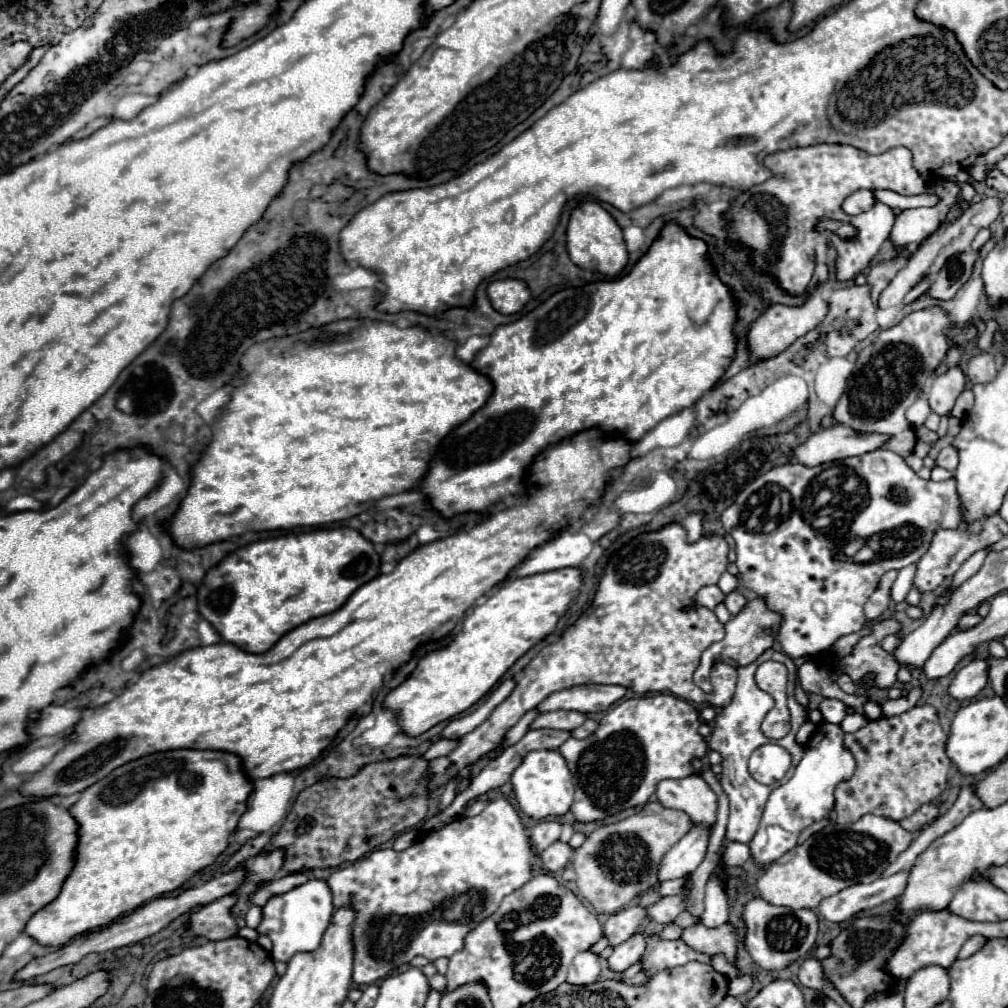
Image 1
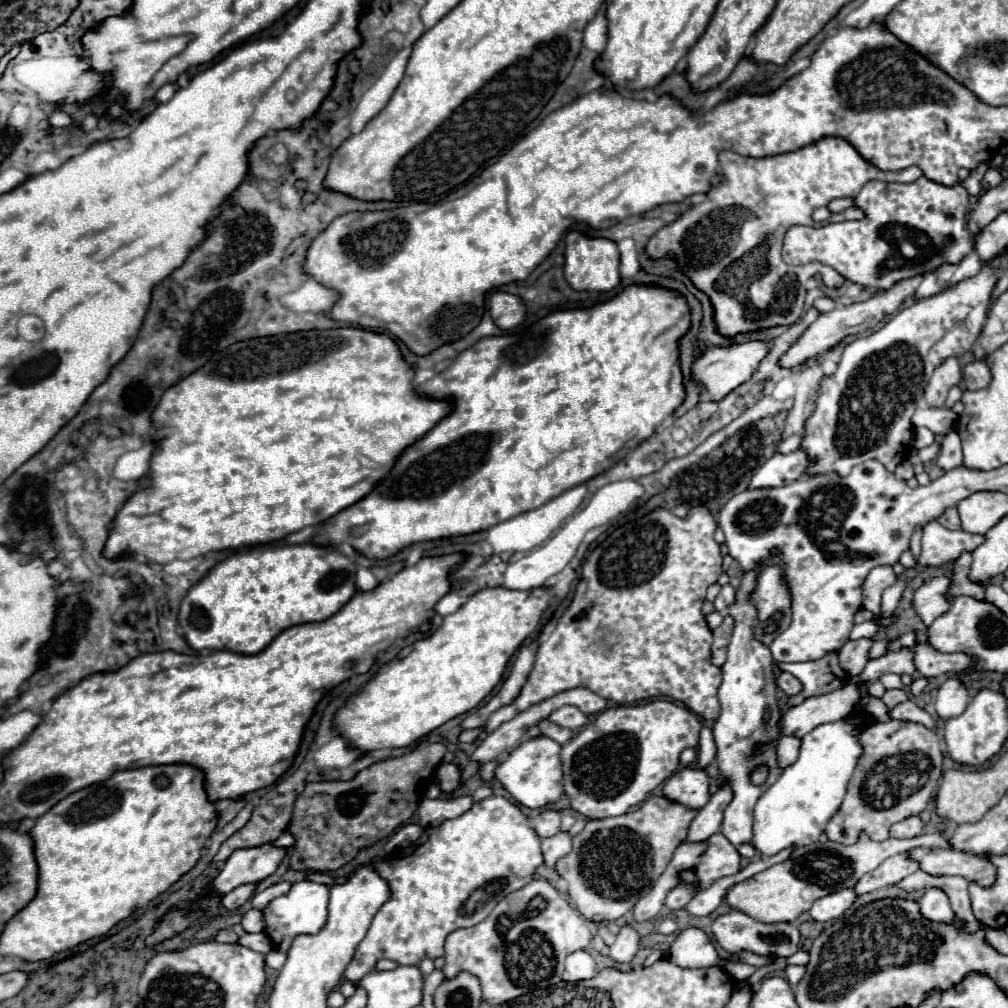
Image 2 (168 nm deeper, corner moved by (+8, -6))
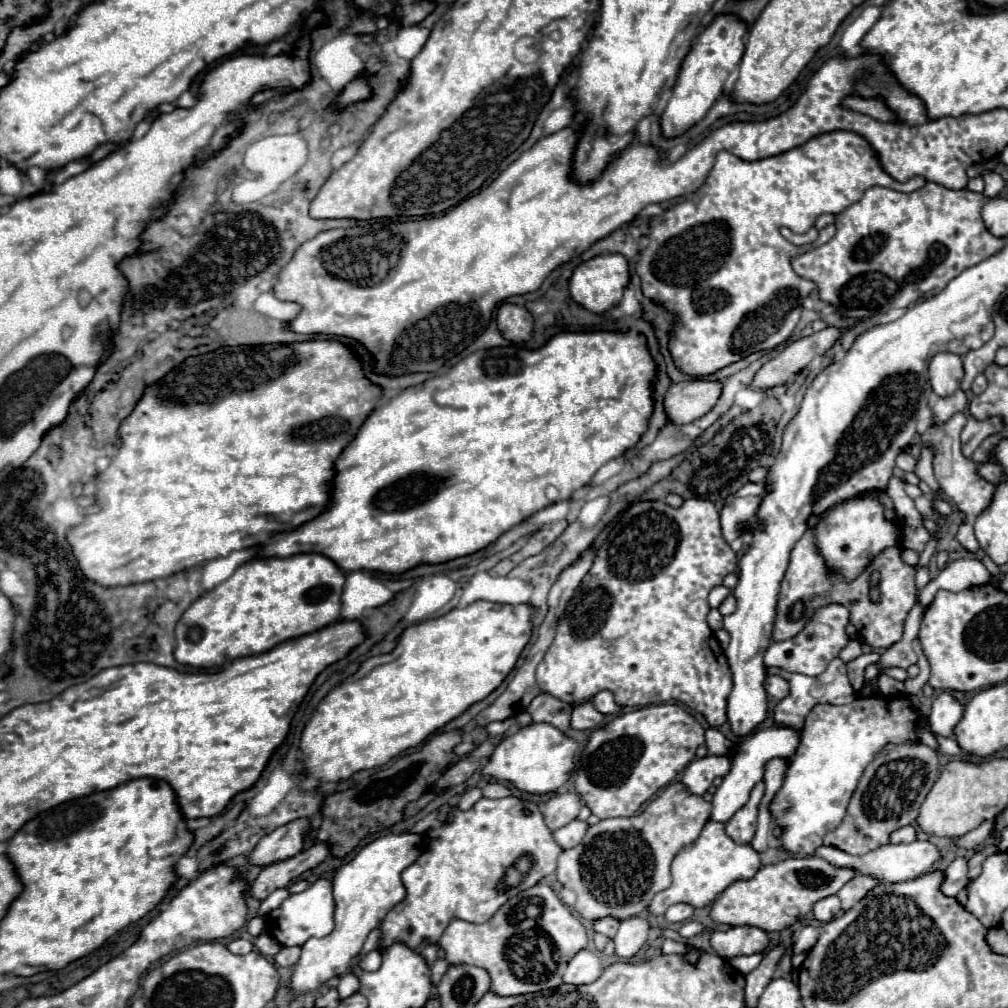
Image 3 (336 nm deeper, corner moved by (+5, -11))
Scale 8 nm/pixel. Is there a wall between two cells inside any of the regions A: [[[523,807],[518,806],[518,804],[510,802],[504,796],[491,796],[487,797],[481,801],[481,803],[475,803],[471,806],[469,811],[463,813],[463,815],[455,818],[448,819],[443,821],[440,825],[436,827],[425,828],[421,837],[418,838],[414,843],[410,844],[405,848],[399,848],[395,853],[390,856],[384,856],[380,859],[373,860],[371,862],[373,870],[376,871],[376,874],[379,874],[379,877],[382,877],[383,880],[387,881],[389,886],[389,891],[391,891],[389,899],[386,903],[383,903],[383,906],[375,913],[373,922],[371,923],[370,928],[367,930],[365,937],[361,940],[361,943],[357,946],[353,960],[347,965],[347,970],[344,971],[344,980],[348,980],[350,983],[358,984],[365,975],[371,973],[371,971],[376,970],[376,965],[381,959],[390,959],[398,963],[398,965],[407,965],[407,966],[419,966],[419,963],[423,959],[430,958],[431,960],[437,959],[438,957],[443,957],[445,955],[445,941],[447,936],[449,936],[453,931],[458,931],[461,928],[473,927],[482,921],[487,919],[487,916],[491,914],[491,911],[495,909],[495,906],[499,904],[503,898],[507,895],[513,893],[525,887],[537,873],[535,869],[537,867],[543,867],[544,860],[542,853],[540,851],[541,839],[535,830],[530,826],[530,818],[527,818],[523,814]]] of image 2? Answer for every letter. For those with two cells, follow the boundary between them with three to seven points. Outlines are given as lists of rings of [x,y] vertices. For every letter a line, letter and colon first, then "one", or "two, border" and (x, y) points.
A: one

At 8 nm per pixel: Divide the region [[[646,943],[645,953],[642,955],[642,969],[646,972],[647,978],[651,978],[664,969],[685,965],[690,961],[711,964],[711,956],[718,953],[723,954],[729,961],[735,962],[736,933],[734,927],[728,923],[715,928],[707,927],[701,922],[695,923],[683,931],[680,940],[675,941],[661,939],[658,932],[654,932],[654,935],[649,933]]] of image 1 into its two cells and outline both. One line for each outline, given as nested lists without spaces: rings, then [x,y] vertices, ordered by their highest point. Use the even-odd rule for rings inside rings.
[[[698,922],[687,927],[681,939],[687,946],[709,956],[723,954],[731,962],[735,962],[736,933],[731,924],[725,923],[720,927],[710,928]]]
[[[654,932],[654,935],[647,935],[646,943],[647,947],[642,955],[642,969],[647,978],[690,961],[711,964],[711,956],[694,951],[683,940],[663,940],[658,932]]]

